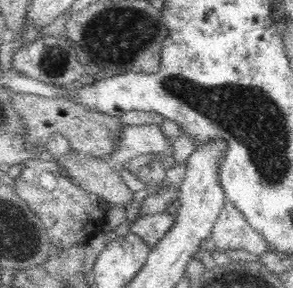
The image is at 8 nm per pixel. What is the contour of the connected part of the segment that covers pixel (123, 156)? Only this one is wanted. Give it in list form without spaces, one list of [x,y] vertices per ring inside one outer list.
[[[126,125],[122,128],[122,134],[117,140],[116,152],[112,152],[106,162],[112,162],[112,169],[122,177],[124,184],[127,184],[132,192],[138,192],[146,188],[146,185],[136,174],[127,170],[125,164],[142,154],[171,154],[173,143],[166,138],[160,125]]]

